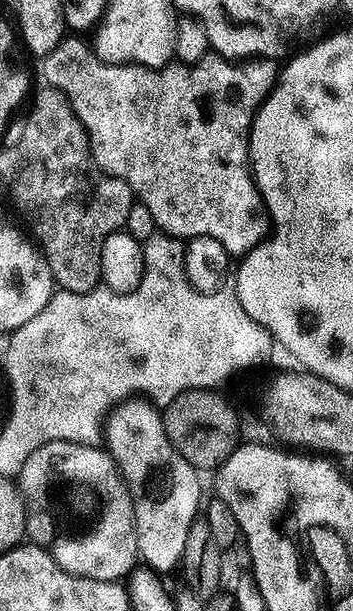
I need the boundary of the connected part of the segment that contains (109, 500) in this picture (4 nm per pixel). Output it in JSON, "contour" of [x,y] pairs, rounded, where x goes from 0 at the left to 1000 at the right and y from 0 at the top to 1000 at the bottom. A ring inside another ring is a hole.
{"contour":[[[178,718],[127,725],[68,755],[45,789],[74,815],[82,874],[110,876],[122,882],[110,884],[136,892],[142,910],[193,938],[272,951],[346,951],[382,933],[397,910],[380,815],[309,738],[278,728],[195,725]]]}

